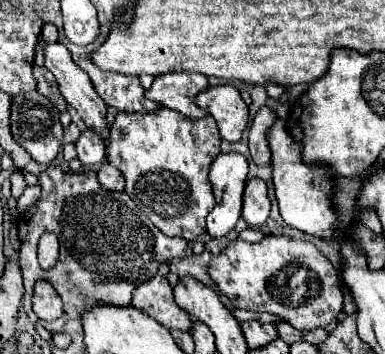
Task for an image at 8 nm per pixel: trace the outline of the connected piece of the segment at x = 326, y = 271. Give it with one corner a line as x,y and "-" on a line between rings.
276,235
264,237
260,243
236,239
212,259
208,273
234,307
278,315
296,329
326,329
342,311
340,277
334,265
320,249
306,241

